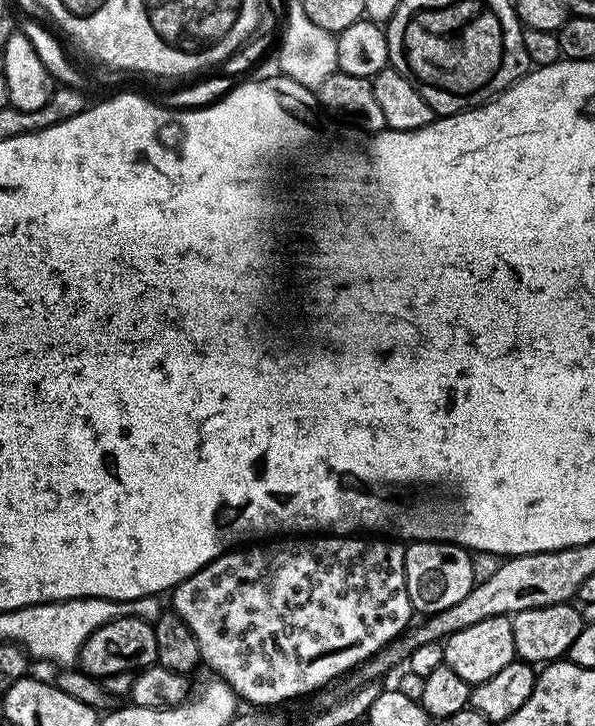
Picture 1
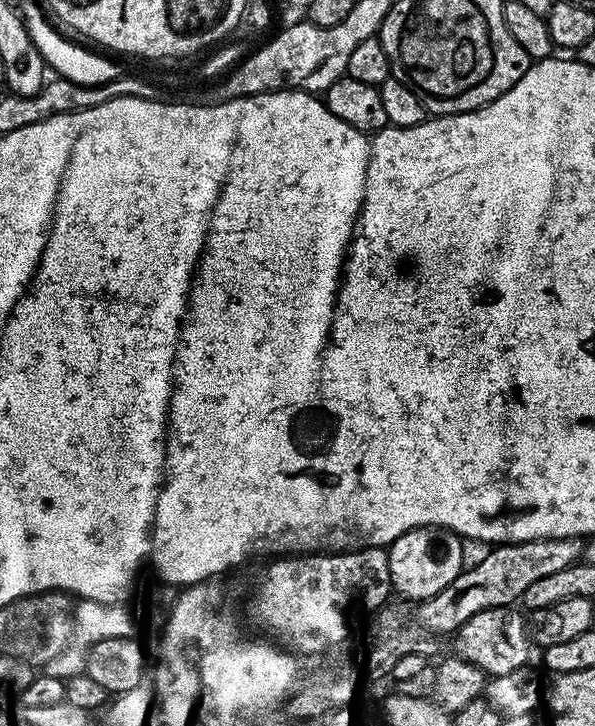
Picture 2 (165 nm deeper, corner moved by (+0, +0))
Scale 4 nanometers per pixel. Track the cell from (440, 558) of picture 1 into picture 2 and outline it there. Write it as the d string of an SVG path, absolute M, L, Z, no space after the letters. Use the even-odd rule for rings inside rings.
M415 528L387 545L386 551L395 595L413 602L434 598L434 594L446 590L446 586L464 571L462 539L448 528Z

